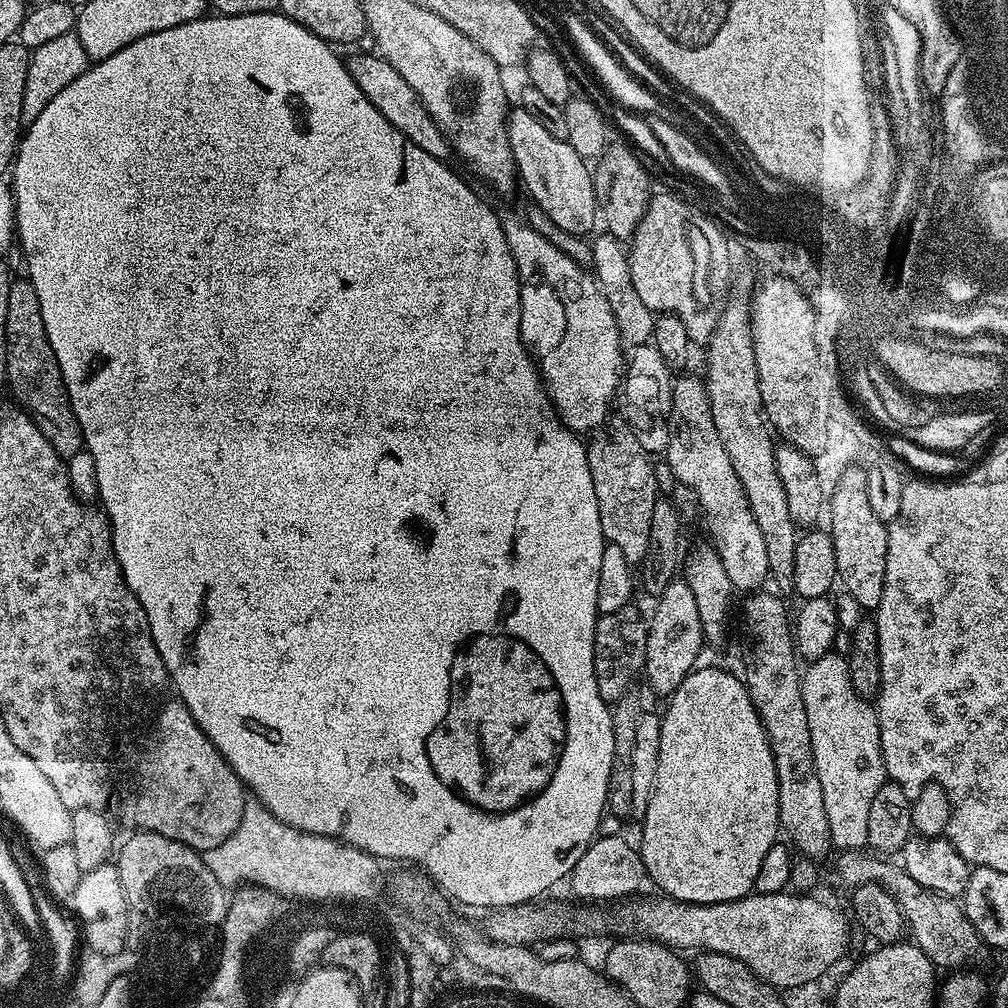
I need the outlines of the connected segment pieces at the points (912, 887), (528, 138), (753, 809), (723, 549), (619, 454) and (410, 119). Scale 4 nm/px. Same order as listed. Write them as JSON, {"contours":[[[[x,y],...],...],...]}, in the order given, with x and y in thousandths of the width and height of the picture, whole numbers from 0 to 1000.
{"contours":[[[[837,843],[832,846],[825,865],[838,877],[841,883],[853,877],[870,877],[879,882],[891,895],[893,906],[897,908],[900,924],[905,925],[904,932],[913,940],[930,961],[952,962],[960,956],[974,941],[974,934],[955,900],[945,890],[936,889],[927,883],[919,883],[899,867],[899,863],[888,852],[866,847],[861,843]]],[[[513,106],[504,116],[504,136],[515,182],[528,193],[527,201],[536,204],[563,232],[582,235],[591,218],[593,222],[593,203],[589,175],[579,156],[571,152],[563,139],[550,137],[530,113],[522,113],[518,106]]],[[[691,662],[673,681],[673,685],[662,691],[663,703],[655,710],[657,732],[653,736],[653,772],[649,776],[647,790],[643,794],[643,803],[637,812],[639,822],[635,825],[633,844],[639,852],[639,863],[644,874],[652,877],[654,884],[669,893],[680,893],[683,897],[711,897],[724,895],[743,888],[749,882],[752,863],[756,860],[756,851],[760,843],[772,836],[776,822],[773,813],[772,767],[769,763],[769,752],[761,732],[761,724],[754,714],[753,705],[745,696],[739,676],[729,666],[721,667],[721,662]]],[[[675,371],[670,374],[669,383],[668,383],[668,405],[666,411],[666,433],[664,435],[664,440],[661,447],[661,454],[663,454],[663,464],[668,468],[671,473],[669,473],[670,479],[679,480],[681,483],[684,483],[685,486],[688,486],[688,489],[691,490],[691,494],[693,496],[693,507],[696,509],[696,512],[699,512],[702,515],[702,524],[706,527],[706,535],[705,539],[708,541],[708,545],[711,551],[714,552],[716,562],[719,563],[720,568],[723,570],[723,573],[728,576],[728,584],[736,585],[736,583],[744,583],[742,585],[750,585],[755,582],[753,580],[759,574],[760,576],[763,574],[764,568],[762,565],[762,551],[760,550],[760,537],[756,535],[756,526],[752,526],[752,518],[748,514],[748,510],[744,506],[744,502],[742,501],[742,495],[740,494],[740,490],[738,489],[738,483],[736,482],[736,478],[732,474],[732,470],[728,466],[728,462],[724,458],[724,450],[720,450],[720,446],[716,442],[716,435],[712,431],[712,427],[710,426],[708,419],[708,411],[705,407],[705,399],[704,399],[704,391],[702,390],[702,382],[699,380],[697,376],[694,377],[690,373],[679,373],[683,371]]],[[[619,423],[608,433],[584,439],[582,445],[599,535],[617,546],[623,560],[635,562],[641,554],[641,544],[645,542],[645,514],[653,495],[648,453],[634,441],[629,429]]],[[[357,52],[354,56],[344,57],[343,63],[345,72],[351,77],[359,93],[367,97],[371,109],[375,109],[375,113],[379,113],[379,117],[383,117],[387,125],[403,133],[403,137],[407,137],[411,145],[419,145],[419,149],[423,149],[423,153],[431,157],[443,160],[449,154],[448,145],[440,136],[440,130],[433,124],[431,117],[427,117],[423,105],[417,100],[415,93],[411,93],[407,81],[403,81],[403,77],[399,77],[399,73],[395,73],[395,69],[387,65],[387,62],[383,62],[376,54],[368,56],[365,52]]]]}

